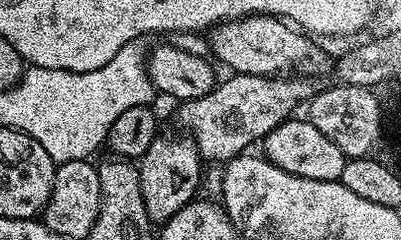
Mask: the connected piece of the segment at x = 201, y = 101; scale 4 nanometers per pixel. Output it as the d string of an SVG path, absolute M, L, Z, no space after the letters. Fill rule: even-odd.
M239 74L229 75L229 80L221 79L215 90L206 94L202 98L183 101L180 108L181 129L187 130L193 142L198 146L201 157L205 161L220 160L227 162L234 157L247 153L252 143L263 141L264 137L269 136L277 126L293 115L292 112L300 103L312 100L317 91L315 79L305 78L300 74L283 76L242 76Z

